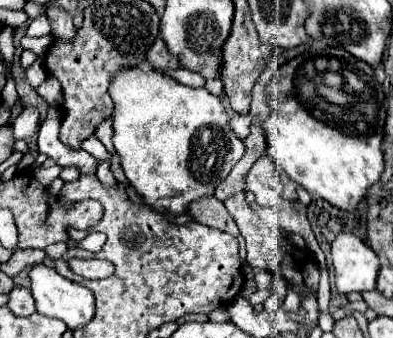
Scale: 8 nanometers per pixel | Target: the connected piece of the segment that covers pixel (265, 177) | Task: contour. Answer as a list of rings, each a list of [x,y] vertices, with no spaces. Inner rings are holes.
[[[261,157],[245,175],[245,191],[255,195],[255,203],[261,207],[271,207],[283,203],[281,197],[281,181],[277,175],[275,163],[271,163],[267,157]]]

